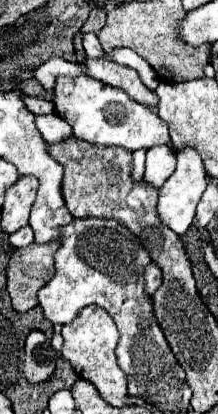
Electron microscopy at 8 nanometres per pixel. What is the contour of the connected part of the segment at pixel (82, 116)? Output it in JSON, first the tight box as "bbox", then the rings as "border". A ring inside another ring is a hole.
{"bbox":[54,76,170,152],"border":[[[62,76],[58,78],[54,92],[58,116],[62,116],[74,128],[74,136],[78,136],[80,140],[100,146],[120,146],[130,152],[140,148],[152,148],[158,144],[168,144],[170,140],[168,126],[158,120],[158,114],[152,108],[134,102],[124,90],[106,86],[96,78]]]}

